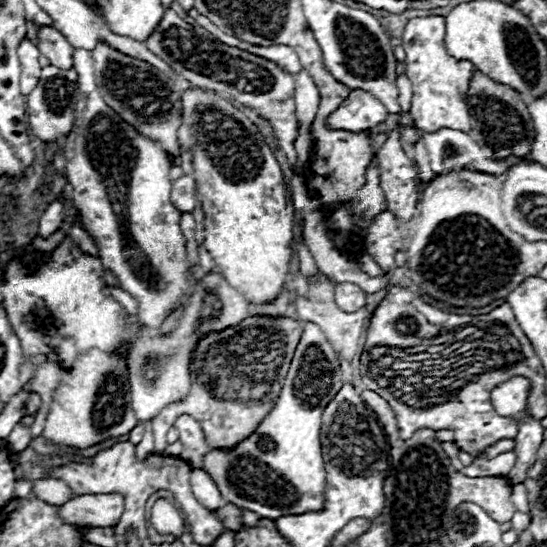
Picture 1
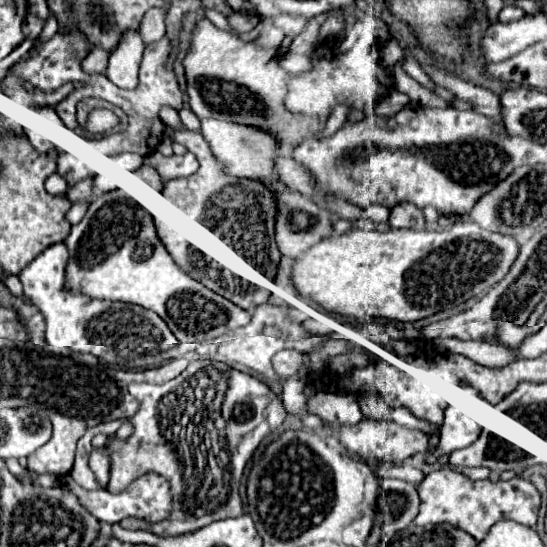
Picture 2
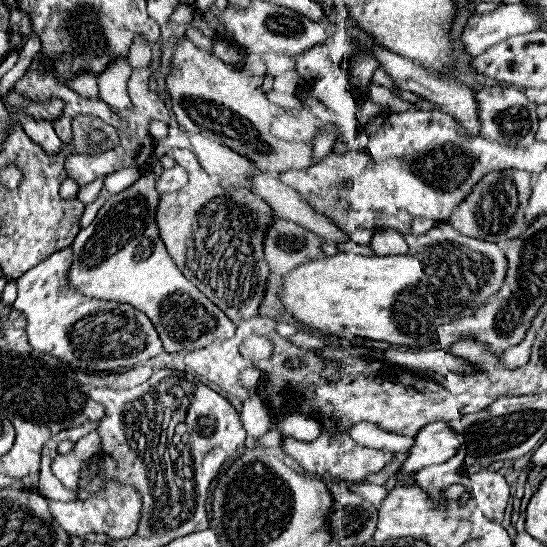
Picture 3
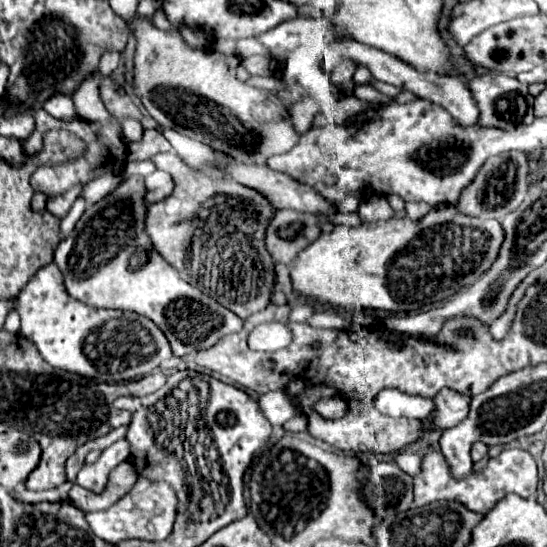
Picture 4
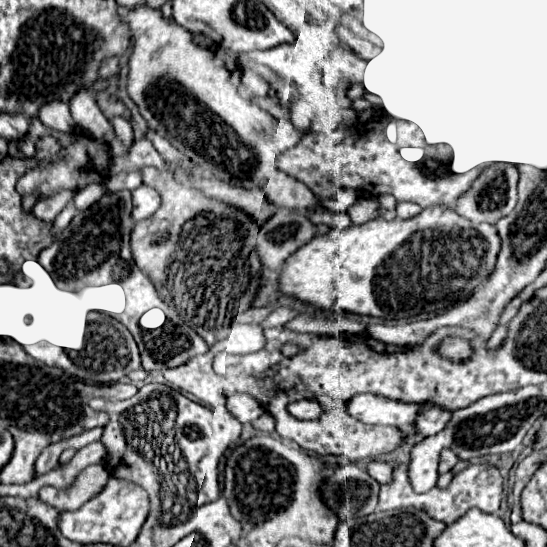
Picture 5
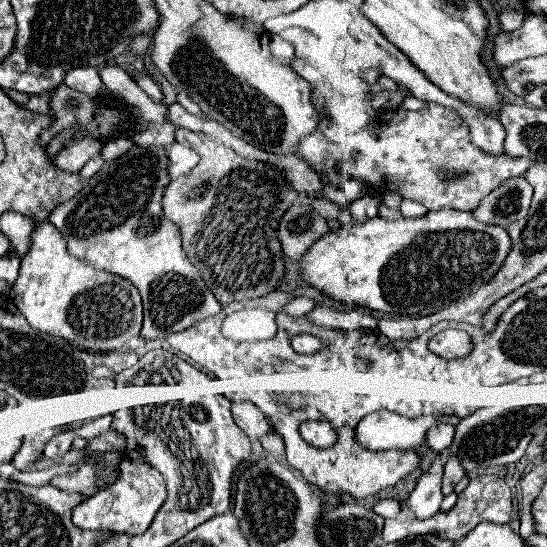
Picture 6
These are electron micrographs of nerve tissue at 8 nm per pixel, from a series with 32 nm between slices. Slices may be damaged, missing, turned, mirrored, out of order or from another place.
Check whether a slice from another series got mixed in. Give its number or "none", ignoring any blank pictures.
none

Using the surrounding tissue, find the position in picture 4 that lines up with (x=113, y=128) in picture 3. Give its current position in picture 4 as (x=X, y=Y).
(x=85, y=139)

